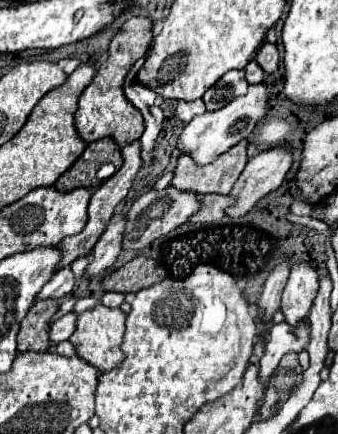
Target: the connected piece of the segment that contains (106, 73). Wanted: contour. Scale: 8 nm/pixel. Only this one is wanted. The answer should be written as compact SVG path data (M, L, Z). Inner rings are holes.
M131 18L125 22L123 30L113 38L109 46L107 60L99 66L95 80L83 90L79 96L79 108L75 112L75 128L83 142L95 142L101 138L111 138L117 142L117 146L131 144L133 140L139 140L143 134L143 116L125 100L123 94L123 80L129 72L129 68L143 58L151 48L151 20L149 18Z

